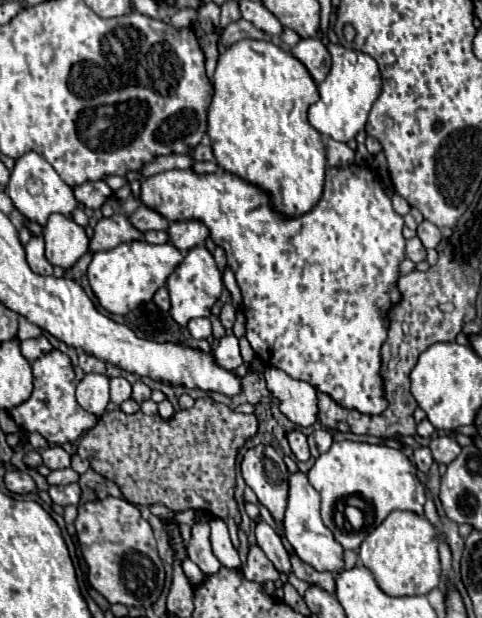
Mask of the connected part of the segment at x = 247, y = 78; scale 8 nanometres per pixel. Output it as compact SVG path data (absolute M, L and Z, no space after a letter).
M240 40L220 54L212 78L214 96L208 106L208 136L220 168L270 192L274 208L286 216L308 212L322 196L326 150L322 134L310 126L308 108L318 100L318 88L306 66L266 40Z

